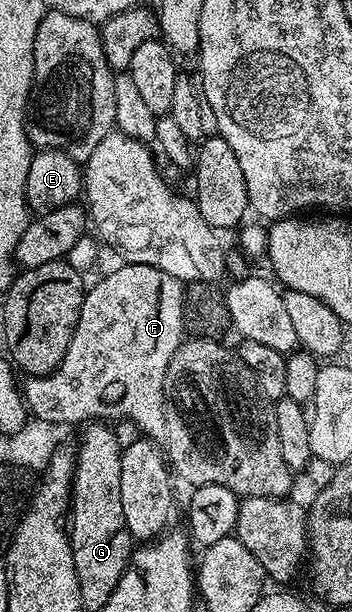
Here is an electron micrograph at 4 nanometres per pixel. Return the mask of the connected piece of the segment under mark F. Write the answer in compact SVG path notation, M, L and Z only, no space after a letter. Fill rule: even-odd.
M119 263L119 268L114 268L103 280L98 280L94 285L85 289L80 306L80 318L76 322L76 330L72 334L72 342L68 346L68 354L60 362L60 366L54 372L46 376L31 376L21 385L22 398L26 402L26 411L36 419L46 422L54 422L73 426L81 425L86 421L117 422L130 420L138 428L143 437L155 442L165 441L166 438L166 399L164 398L164 378L168 370L168 362L172 362L172 354L182 344L184 339L184 325L182 323L182 297L184 295L183 281L177 280L172 274L164 274L164 270L156 270L156 266L144 266L143 264Z

